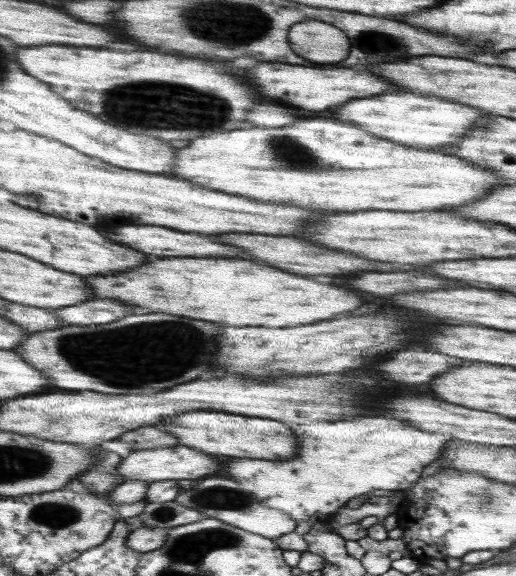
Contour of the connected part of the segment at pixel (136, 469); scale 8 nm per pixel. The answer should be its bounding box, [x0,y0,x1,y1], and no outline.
[118,447,222,481]

